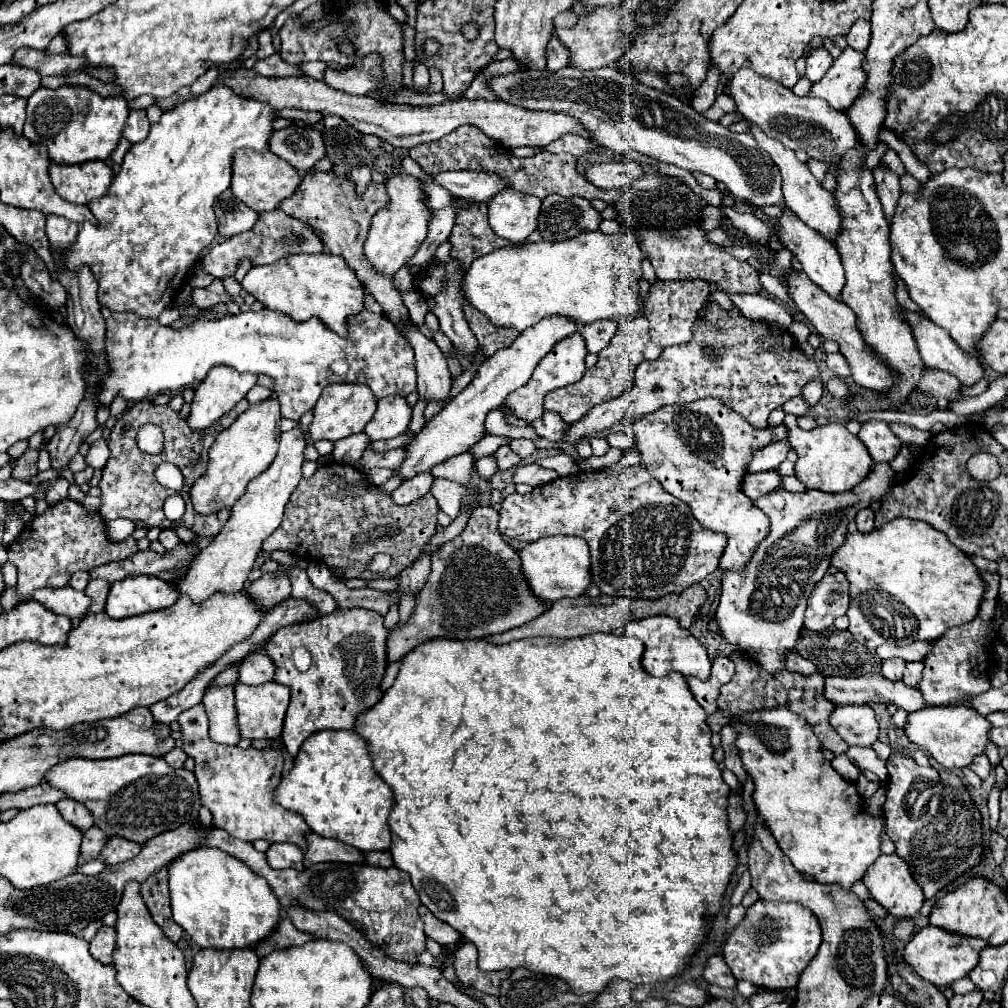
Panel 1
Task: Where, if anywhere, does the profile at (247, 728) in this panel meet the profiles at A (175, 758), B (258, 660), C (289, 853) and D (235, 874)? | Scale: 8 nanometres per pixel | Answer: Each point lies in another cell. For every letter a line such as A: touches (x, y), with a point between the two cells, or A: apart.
A: apart
B: touches (254, 685)
C: apart
D: apart

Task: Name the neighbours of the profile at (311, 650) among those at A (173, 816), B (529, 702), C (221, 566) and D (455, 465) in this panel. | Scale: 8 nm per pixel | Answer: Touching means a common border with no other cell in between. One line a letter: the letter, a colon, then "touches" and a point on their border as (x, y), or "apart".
A: apart
B: touches (366, 710)
C: apart
D: apart

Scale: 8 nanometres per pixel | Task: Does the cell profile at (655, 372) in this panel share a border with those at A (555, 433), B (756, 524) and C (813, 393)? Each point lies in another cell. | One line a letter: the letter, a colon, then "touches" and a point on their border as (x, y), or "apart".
A: touches (566, 432)
B: touches (698, 399)
C: touches (808, 384)

